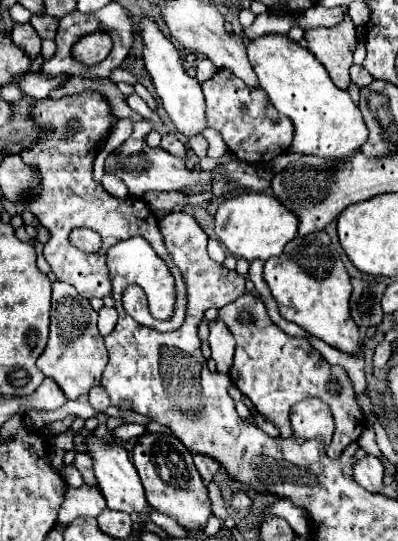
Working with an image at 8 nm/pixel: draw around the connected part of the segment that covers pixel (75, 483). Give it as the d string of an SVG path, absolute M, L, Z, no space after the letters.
M74 465L62 467L60 475L62 475L62 479L64 479L68 485L72 485L72 487L80 487L80 485L84 485L84 481L82 481L82 475L76 471L76 467L74 467Z

